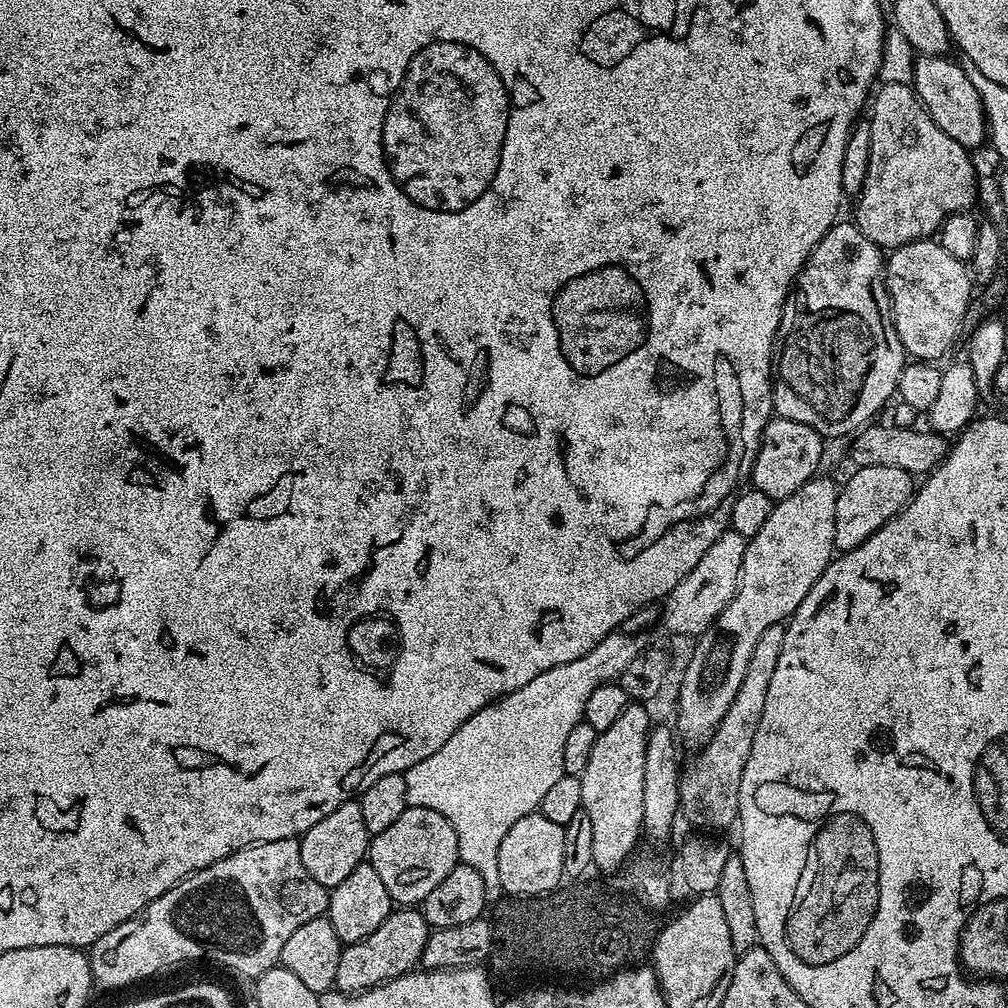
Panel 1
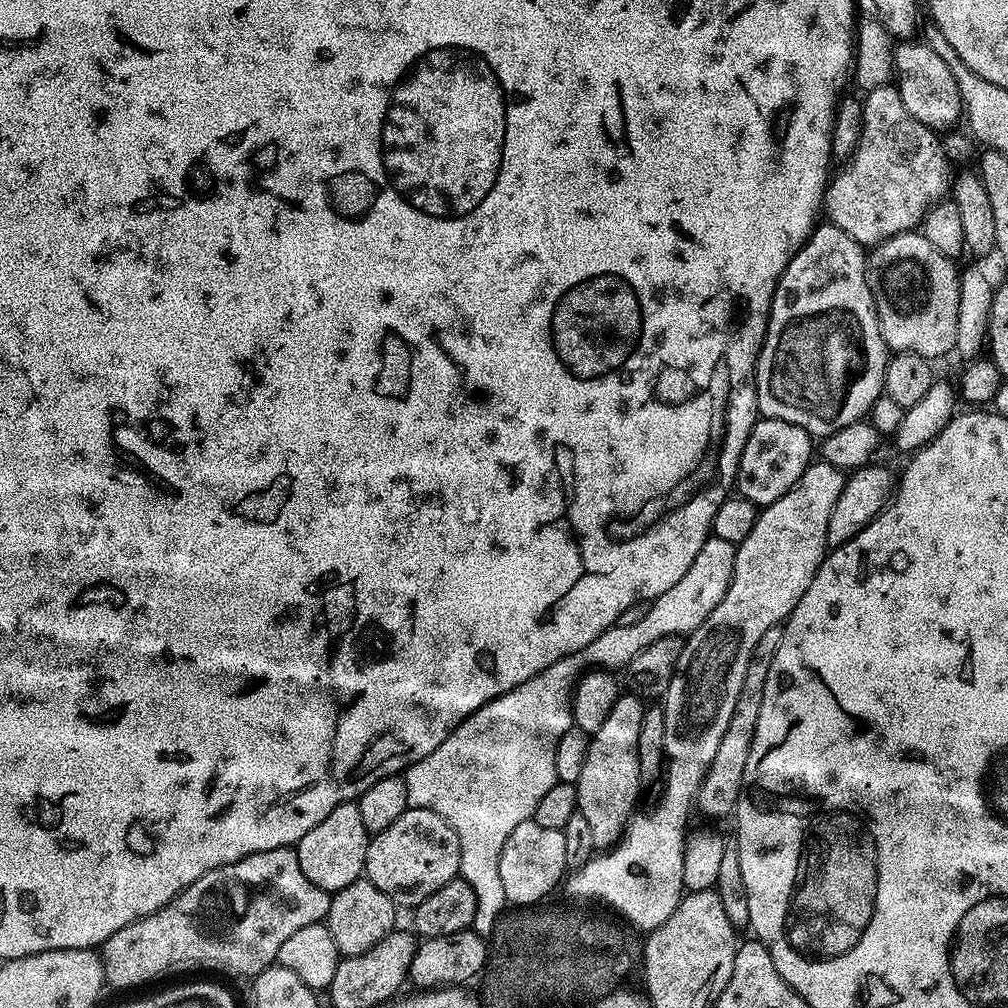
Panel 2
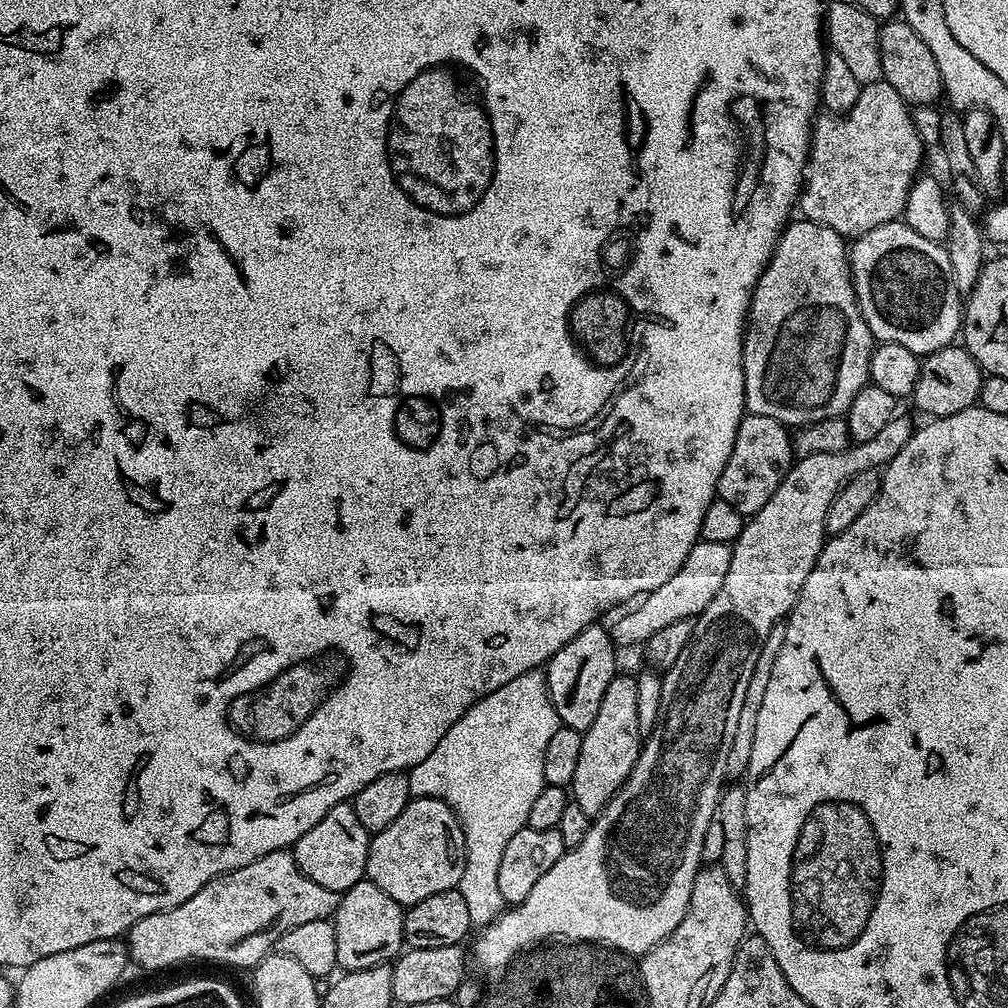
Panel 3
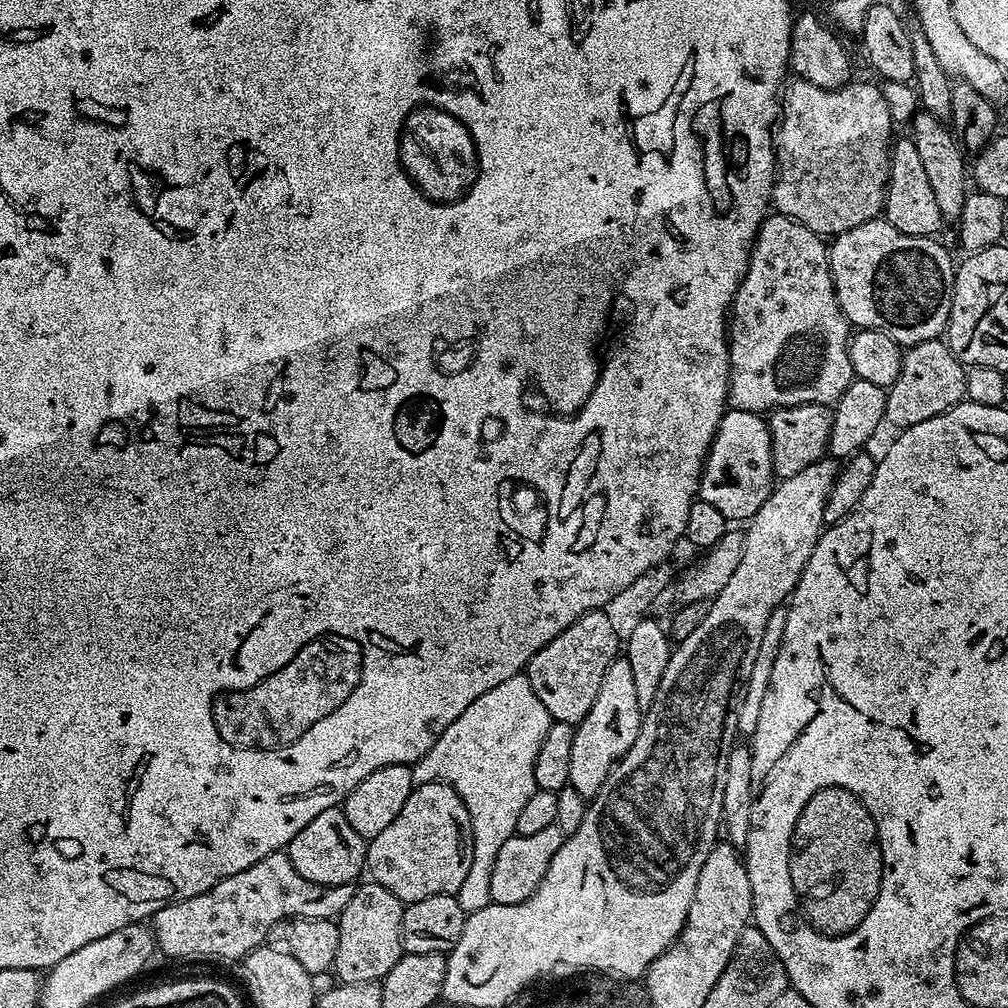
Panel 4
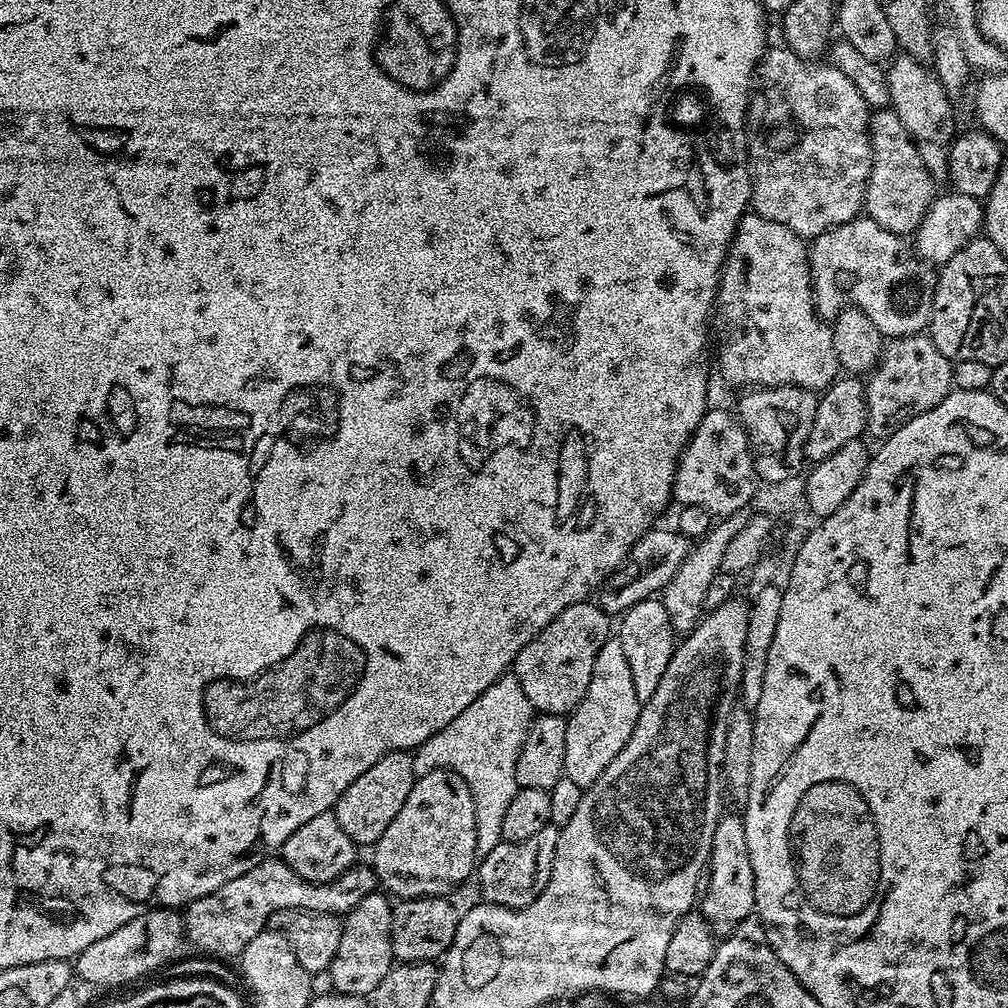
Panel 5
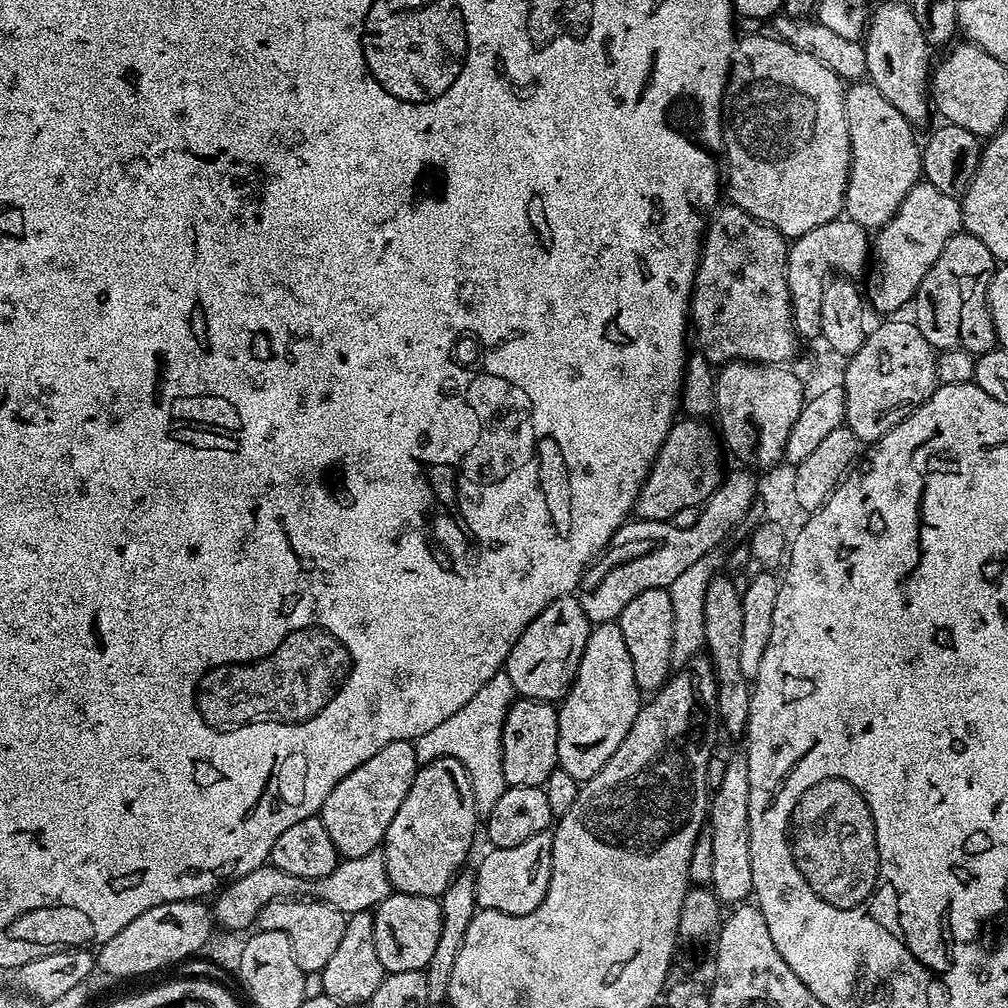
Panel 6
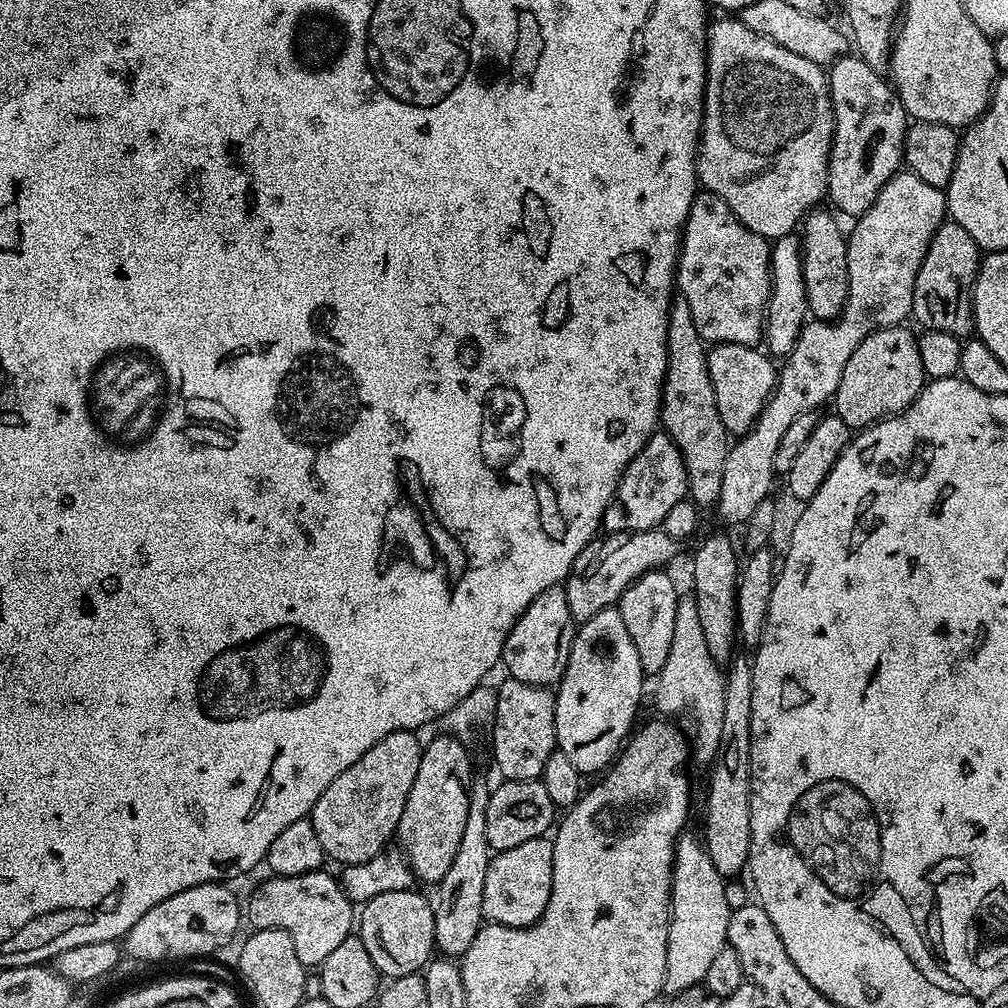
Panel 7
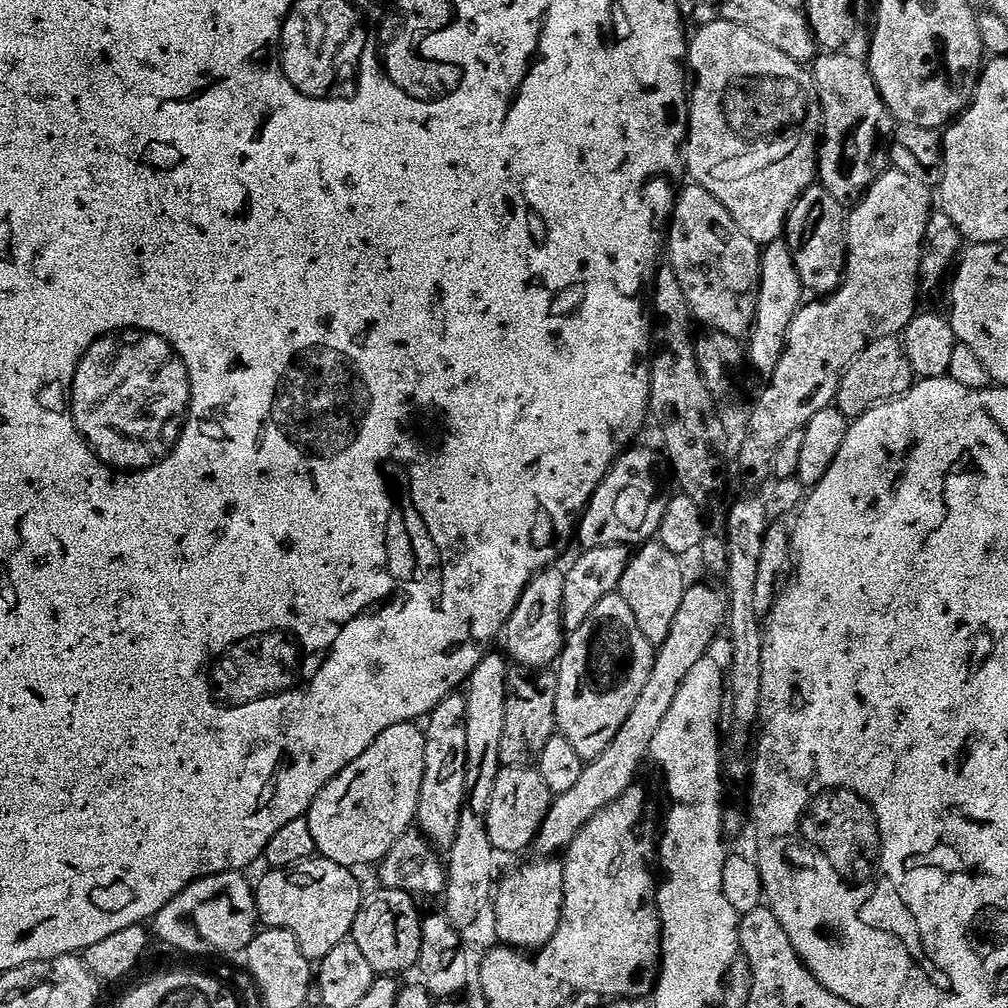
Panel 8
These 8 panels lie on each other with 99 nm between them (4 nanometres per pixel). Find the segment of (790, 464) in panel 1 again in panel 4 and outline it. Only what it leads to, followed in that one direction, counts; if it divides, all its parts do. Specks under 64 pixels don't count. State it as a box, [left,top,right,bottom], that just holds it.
[699,407,775,522]

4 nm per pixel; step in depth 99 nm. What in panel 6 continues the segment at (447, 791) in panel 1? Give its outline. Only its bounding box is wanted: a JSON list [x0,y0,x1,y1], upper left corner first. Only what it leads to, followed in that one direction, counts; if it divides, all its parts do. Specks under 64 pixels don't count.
[415,670,517,814]

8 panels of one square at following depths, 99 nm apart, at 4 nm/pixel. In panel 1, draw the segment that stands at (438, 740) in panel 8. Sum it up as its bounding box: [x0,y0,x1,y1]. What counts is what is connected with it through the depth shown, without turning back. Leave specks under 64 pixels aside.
[366,807,460,906]

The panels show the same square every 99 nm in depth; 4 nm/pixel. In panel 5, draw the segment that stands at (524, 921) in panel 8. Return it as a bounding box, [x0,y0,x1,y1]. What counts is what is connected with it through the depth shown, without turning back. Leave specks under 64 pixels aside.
[475,823,560,908]

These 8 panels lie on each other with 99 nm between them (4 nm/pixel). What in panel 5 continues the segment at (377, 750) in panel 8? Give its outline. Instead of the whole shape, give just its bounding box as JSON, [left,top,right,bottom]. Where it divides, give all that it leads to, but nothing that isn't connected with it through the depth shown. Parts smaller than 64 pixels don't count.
[334,752,416,846]

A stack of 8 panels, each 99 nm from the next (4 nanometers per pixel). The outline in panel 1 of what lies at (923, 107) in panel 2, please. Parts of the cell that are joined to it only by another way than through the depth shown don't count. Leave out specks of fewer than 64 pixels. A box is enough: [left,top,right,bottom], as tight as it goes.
[911,55,988,150]

